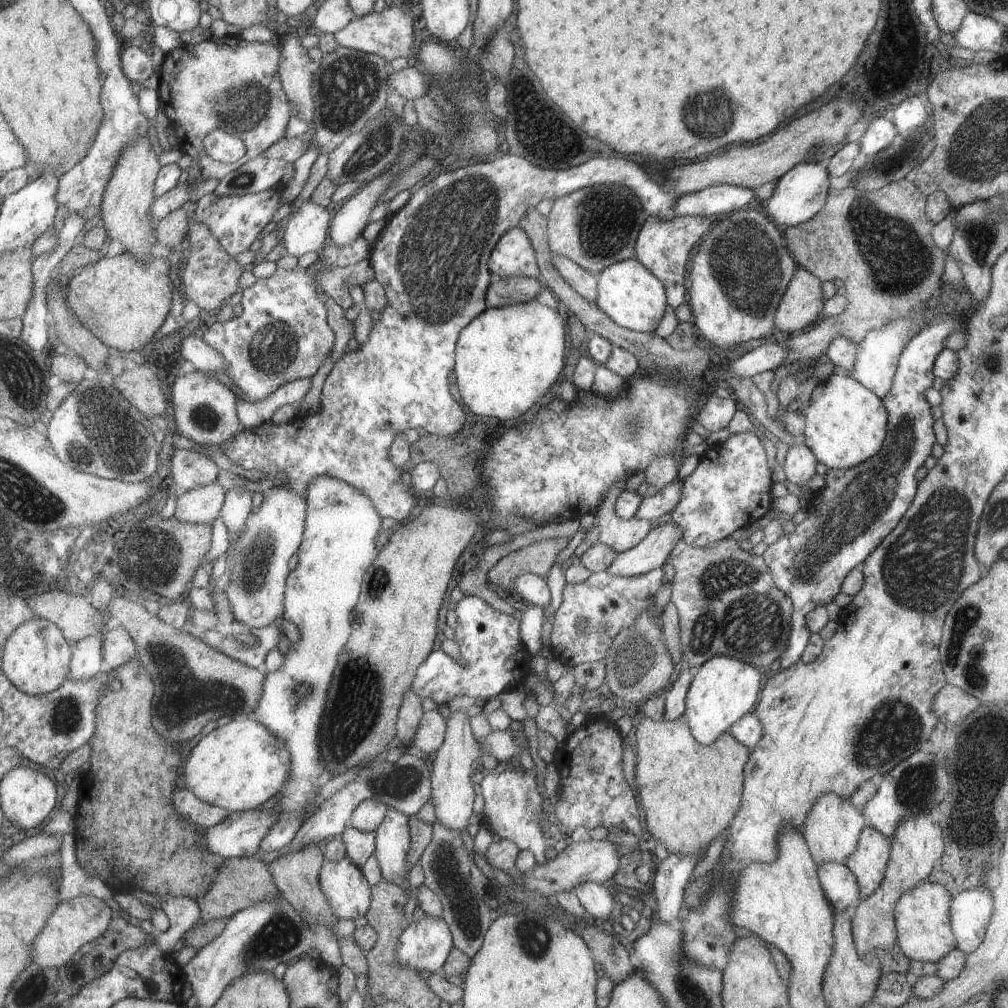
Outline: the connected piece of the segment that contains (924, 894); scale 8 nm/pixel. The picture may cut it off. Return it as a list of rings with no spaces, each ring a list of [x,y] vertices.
[[[921,882],[911,890],[905,890],[895,904],[895,930],[897,946],[909,960],[927,960],[937,964],[937,978],[949,982],[957,978],[965,964],[965,954],[957,950],[953,930],[949,930],[949,894],[939,884]]]

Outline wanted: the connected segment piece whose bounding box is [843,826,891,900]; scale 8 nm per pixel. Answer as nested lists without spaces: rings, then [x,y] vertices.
[[[871,826],[861,830],[857,848],[843,862],[857,878],[861,900],[869,898],[877,890],[877,886],[881,886],[889,854],[891,854],[891,840],[887,840],[881,832],[877,832]]]

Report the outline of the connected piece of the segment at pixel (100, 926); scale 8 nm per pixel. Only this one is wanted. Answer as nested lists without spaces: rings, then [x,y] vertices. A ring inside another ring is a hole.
[[[81,896],[71,902],[61,902],[51,914],[43,934],[39,934],[33,942],[33,962],[43,968],[61,968],[63,964],[69,964],[79,950],[97,942],[97,938],[109,930],[113,918],[113,910],[97,896]]]

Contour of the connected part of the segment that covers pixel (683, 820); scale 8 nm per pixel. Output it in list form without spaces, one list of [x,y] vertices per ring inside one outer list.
[[[637,714],[635,724],[635,784],[639,786],[639,804],[645,810],[645,832],[663,842],[671,854],[697,856],[701,850],[707,854],[711,842],[731,826],[741,806],[749,748],[729,732],[711,746],[699,744],[685,718],[653,720]]]

